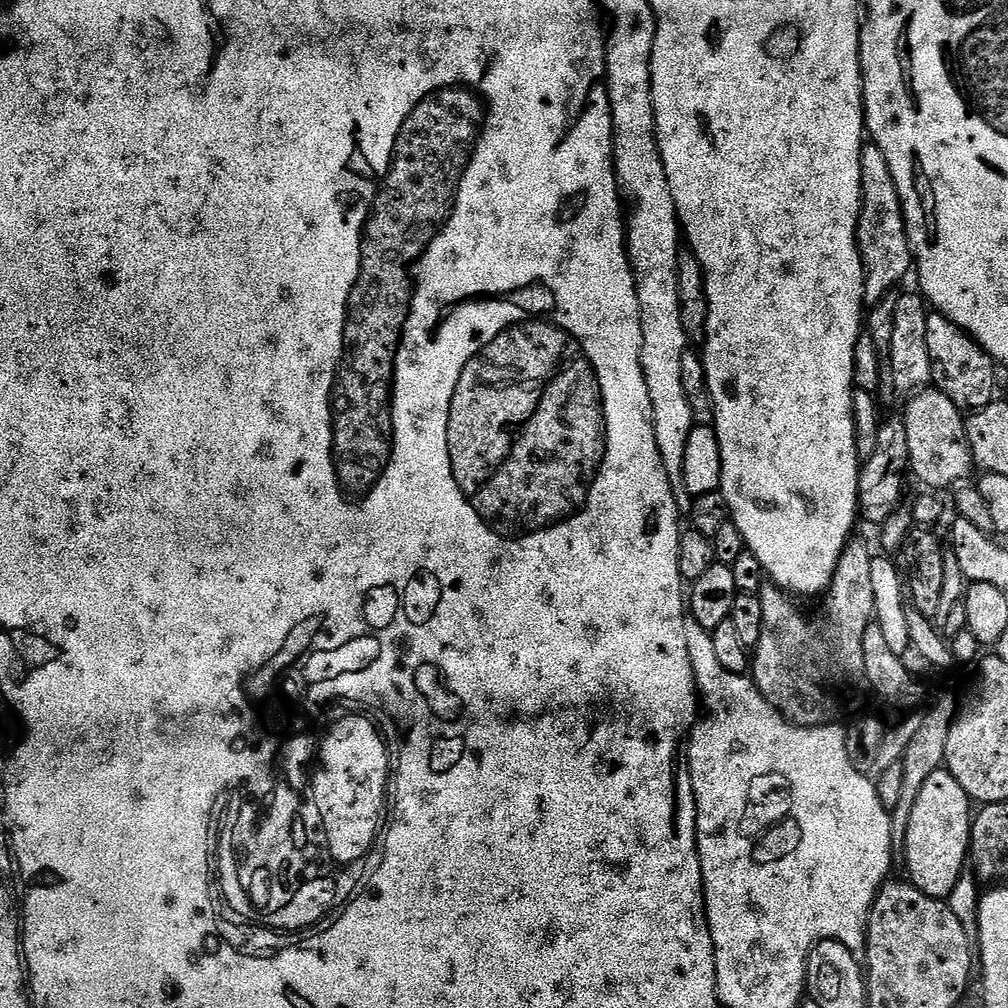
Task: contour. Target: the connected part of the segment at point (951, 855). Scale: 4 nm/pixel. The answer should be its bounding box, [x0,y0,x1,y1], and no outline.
[902,770,973,901]

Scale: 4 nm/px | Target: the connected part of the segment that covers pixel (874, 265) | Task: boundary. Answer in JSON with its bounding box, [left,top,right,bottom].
[856,142,914,306]

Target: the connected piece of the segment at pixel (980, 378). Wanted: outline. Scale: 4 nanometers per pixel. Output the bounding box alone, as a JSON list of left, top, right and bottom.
[926,314,998,410]

